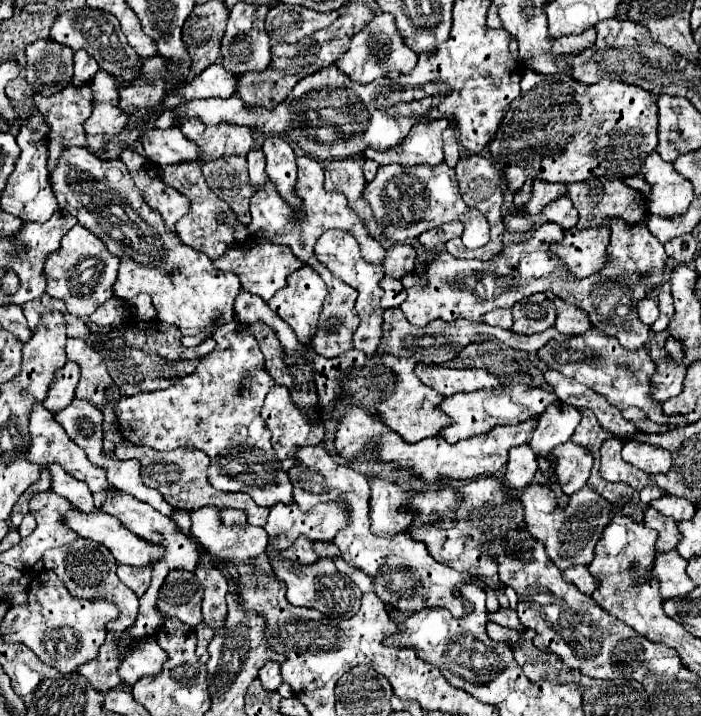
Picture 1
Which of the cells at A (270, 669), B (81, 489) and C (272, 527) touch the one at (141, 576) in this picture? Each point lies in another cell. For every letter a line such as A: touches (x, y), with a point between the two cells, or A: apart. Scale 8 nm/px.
A: apart
B: apart
C: apart

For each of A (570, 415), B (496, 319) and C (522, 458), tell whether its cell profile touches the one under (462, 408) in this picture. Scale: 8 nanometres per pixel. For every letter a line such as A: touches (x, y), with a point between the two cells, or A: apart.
A: touches (547, 406)
B: apart
C: apart

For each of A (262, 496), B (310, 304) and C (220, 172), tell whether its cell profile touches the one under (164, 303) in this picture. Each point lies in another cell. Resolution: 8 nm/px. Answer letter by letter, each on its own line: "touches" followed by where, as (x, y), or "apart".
A: touches (222, 325)
B: apart
C: apart

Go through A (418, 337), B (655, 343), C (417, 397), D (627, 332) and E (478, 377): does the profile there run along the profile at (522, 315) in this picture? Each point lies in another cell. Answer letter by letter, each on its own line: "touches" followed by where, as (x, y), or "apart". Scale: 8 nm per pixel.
A: touches (534, 333)
B: apart
C: apart
D: touches (526, 297)
E: apart

